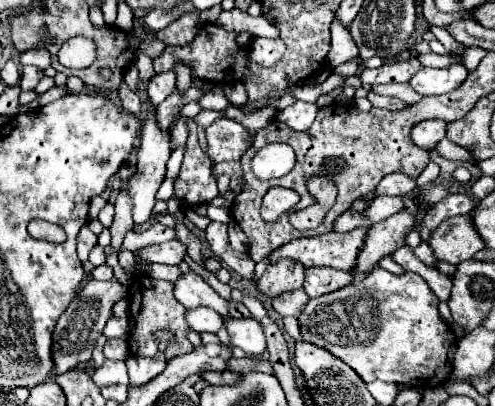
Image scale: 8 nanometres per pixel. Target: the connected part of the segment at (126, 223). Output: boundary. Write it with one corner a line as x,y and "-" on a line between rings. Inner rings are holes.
126,178
122,182
122,190
116,198
116,214
114,214
114,224
110,226
110,232
112,232
112,246
118,248
126,236
128,230
132,230
134,226
134,220
132,220
132,198
128,194
128,184
130,184
130,178

